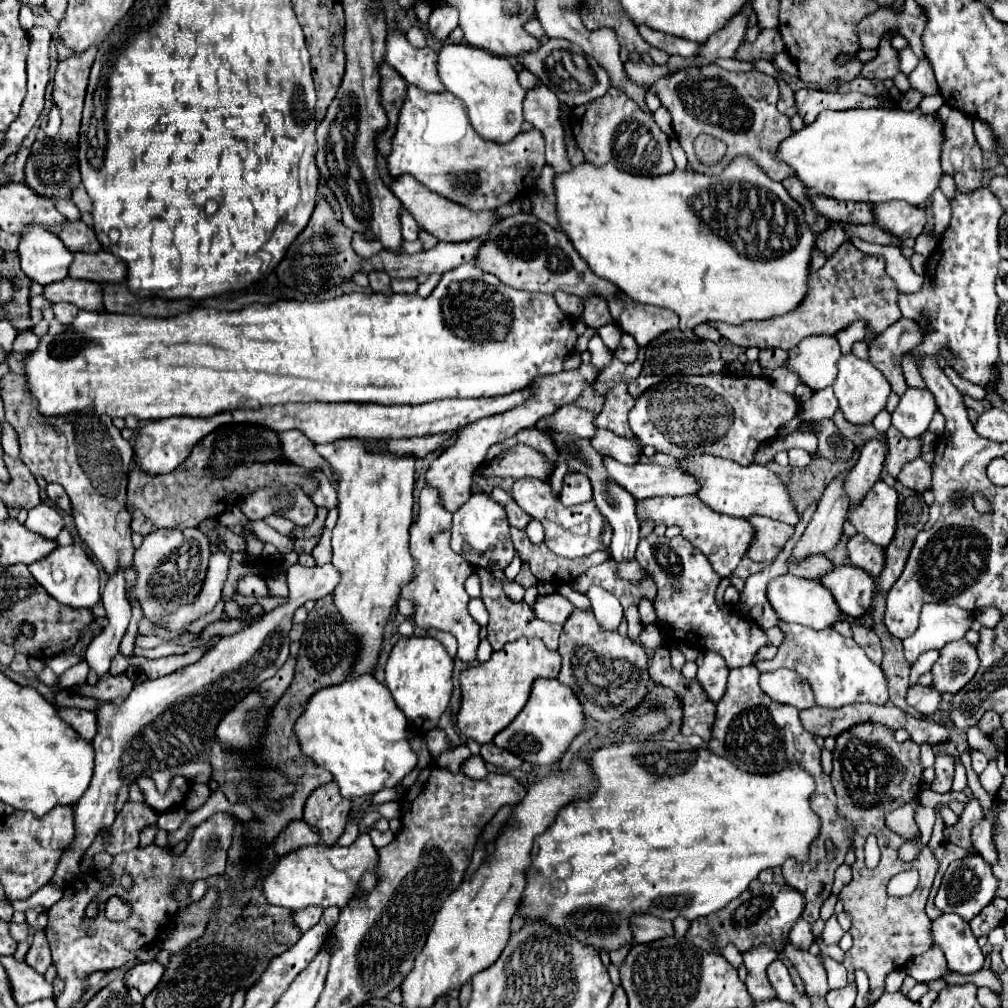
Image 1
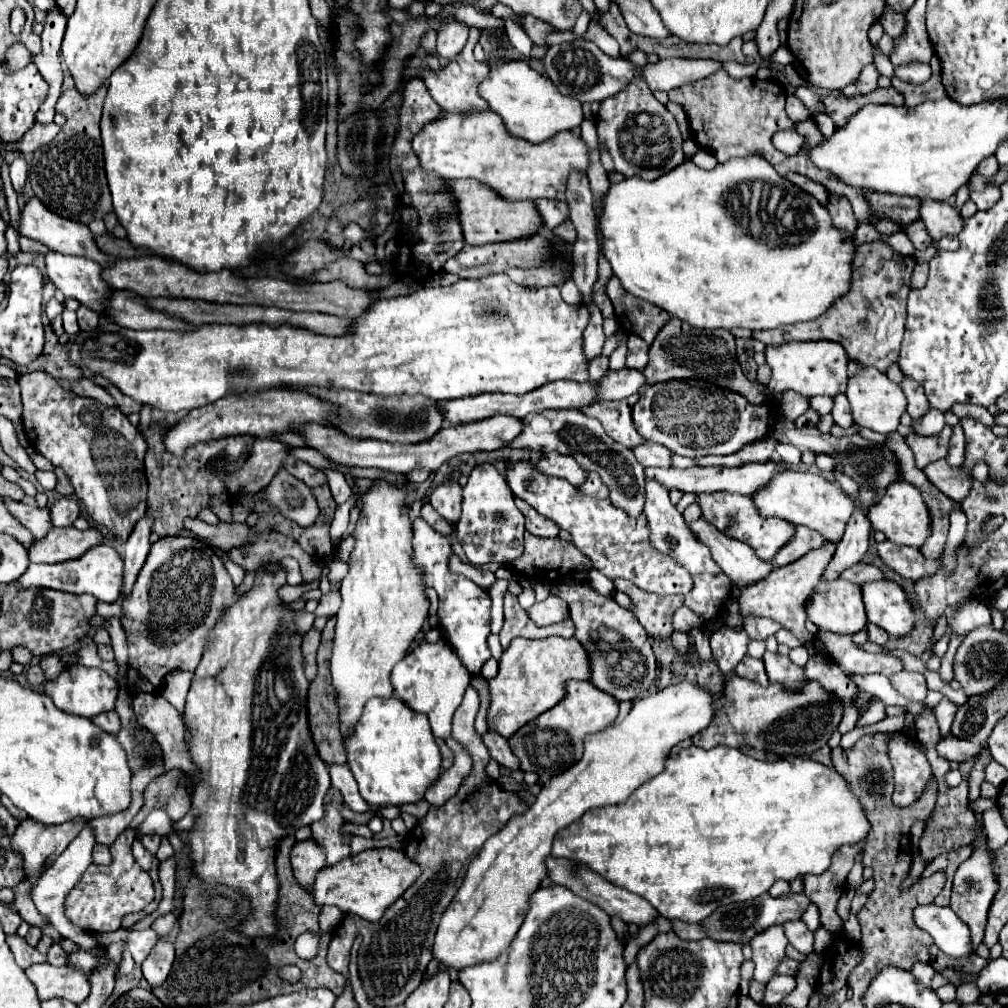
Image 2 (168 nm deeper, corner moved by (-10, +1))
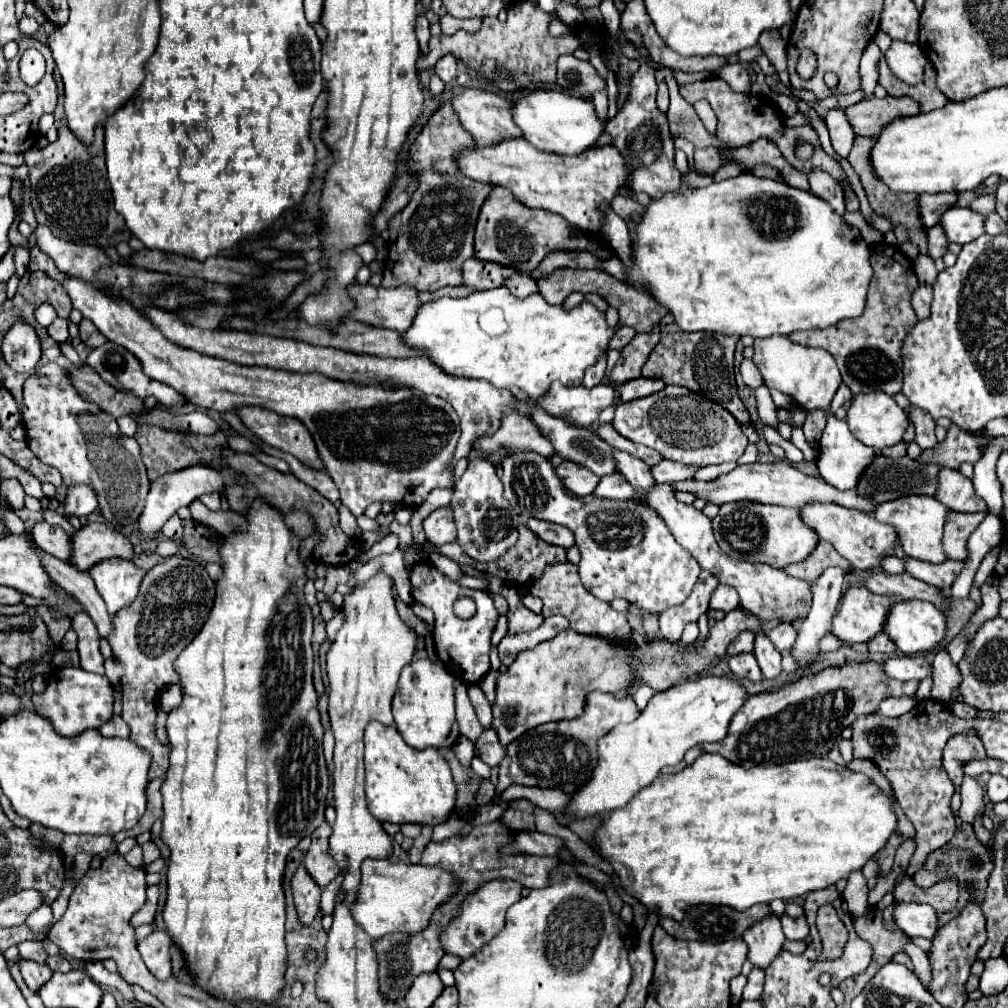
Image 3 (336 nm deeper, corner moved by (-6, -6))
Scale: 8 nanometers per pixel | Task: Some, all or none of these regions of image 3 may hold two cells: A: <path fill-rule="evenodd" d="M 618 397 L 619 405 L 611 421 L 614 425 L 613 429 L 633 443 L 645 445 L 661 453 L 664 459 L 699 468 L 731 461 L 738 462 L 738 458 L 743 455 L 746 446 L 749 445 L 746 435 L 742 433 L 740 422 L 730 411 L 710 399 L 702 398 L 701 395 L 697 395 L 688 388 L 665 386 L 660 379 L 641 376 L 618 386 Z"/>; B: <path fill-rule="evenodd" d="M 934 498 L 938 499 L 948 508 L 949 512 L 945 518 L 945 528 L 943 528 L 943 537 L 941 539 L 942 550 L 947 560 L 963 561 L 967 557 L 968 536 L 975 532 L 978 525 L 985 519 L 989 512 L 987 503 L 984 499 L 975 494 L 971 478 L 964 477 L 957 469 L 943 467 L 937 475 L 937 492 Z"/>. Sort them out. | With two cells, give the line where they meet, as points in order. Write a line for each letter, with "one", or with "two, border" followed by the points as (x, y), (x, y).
A: two, border (664, 385), (658, 392), (627, 401), (619, 401)
B: two, border (949, 510), (968, 512), (986, 512)

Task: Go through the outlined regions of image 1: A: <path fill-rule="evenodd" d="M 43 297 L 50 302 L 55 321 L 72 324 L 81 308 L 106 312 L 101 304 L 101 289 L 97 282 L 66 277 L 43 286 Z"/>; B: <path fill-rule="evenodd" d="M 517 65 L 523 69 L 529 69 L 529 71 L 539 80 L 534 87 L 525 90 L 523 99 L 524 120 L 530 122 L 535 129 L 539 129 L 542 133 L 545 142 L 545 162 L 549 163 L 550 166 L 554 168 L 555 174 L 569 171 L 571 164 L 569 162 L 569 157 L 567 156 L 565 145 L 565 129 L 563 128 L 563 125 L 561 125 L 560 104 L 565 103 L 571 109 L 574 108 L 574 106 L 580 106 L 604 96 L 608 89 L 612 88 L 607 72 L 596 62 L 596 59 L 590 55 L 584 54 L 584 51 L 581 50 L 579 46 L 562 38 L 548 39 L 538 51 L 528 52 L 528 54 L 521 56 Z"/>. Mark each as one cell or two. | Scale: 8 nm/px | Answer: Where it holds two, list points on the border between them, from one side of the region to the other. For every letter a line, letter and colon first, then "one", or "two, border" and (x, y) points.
A: two, border (51, 304), (53, 302), (66, 301), (72, 302), (80, 308)
B: two, border (539, 81), (550, 91), (561, 102)

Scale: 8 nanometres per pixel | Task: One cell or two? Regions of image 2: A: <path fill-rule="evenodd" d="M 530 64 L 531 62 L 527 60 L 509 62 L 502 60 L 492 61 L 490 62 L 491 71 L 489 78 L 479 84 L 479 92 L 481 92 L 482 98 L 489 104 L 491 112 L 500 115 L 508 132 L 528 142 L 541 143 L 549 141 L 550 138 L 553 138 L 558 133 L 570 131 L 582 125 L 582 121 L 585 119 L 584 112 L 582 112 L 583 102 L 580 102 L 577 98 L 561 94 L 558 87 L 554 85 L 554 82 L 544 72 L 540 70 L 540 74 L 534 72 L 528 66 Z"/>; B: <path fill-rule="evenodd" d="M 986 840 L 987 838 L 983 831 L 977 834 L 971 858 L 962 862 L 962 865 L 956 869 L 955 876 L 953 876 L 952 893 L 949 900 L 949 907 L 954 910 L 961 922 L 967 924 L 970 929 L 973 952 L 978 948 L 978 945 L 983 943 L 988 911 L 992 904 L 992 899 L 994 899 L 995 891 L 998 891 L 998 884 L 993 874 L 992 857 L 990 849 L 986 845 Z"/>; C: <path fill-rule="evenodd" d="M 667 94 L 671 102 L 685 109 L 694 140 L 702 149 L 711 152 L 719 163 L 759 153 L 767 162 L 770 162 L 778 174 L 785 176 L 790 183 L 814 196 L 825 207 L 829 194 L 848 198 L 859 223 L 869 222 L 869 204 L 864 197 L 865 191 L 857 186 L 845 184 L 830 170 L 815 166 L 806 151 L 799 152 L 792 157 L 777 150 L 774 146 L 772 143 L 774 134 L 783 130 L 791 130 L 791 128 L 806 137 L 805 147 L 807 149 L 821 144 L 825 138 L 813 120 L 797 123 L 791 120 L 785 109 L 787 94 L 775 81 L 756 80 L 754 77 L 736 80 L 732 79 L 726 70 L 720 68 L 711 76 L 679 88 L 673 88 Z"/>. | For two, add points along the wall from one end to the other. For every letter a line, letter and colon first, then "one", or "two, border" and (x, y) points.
A: one
B: one
C: two, border (785, 176), (789, 172), (800, 173), (821, 183), (829, 193)

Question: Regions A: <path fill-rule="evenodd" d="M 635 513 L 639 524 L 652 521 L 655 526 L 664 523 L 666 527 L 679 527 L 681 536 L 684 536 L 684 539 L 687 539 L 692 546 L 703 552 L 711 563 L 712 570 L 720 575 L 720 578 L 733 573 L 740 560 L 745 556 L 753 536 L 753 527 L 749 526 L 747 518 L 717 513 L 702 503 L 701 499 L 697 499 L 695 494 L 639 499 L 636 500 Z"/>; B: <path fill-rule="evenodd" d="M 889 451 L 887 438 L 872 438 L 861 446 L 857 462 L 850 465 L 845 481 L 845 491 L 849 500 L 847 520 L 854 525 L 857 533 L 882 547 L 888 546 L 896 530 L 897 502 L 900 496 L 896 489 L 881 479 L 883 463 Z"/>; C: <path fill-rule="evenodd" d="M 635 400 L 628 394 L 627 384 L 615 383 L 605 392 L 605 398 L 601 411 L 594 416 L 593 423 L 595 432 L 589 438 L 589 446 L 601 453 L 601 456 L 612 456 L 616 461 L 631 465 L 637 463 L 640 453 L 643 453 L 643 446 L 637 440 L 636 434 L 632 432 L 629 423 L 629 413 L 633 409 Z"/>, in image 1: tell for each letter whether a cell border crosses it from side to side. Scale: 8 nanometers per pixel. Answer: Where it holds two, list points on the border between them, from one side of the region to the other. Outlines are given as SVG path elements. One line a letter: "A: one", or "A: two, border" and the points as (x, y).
A: one
B: two, border (880, 478), (856, 504), (849, 506)
C: two, border (595, 428), (608, 428), (621, 437), (636, 441)

